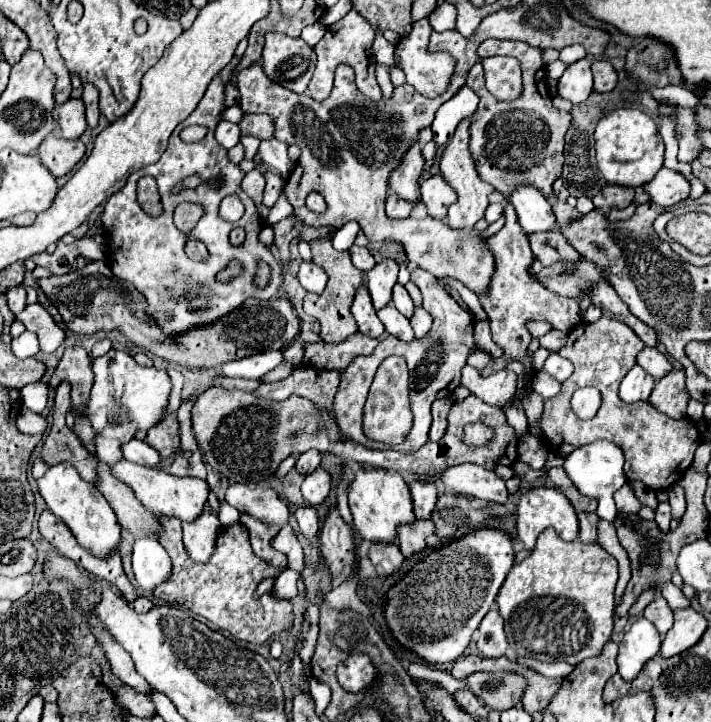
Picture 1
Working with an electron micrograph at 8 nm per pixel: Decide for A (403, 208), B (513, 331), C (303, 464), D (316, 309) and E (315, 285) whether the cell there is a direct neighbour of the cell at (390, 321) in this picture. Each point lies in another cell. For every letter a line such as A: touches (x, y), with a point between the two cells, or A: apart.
A: apart
B: apart
C: apart
D: apart
E: apart

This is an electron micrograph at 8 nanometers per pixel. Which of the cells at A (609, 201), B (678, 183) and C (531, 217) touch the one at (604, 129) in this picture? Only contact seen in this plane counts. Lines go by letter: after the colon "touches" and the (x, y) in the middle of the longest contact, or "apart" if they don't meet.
A: touches (621, 185)
B: touches (654, 176)
C: apart

